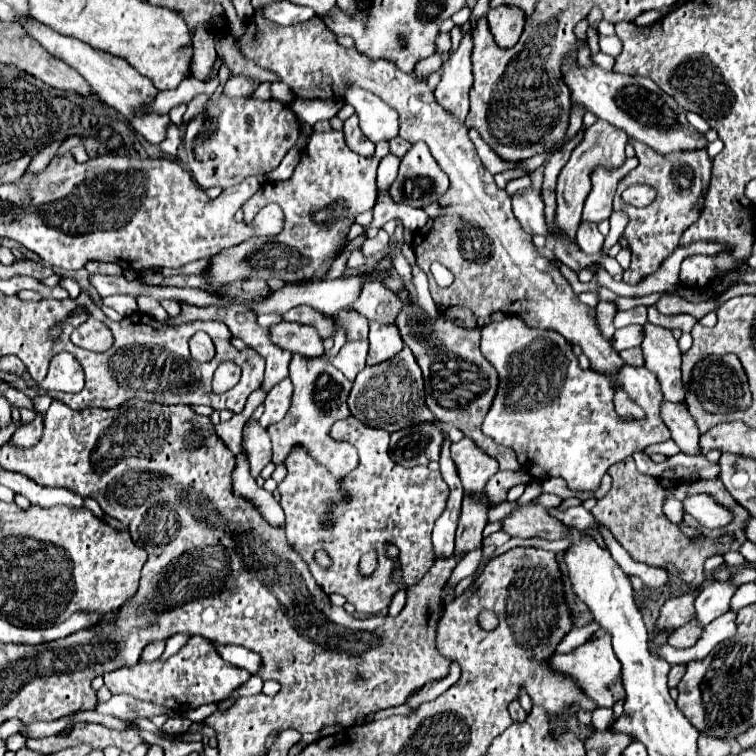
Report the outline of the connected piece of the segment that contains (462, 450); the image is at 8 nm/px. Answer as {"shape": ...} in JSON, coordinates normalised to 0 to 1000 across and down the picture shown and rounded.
{"shape":[[[620,579],[597,587],[597,606],[604,614],[604,627],[615,651],[639,651],[644,635],[657,624],[657,611]]]}

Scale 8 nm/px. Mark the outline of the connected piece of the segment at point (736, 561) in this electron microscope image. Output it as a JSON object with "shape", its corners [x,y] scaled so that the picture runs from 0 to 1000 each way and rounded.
{"shape":[[[962,730],[959,735],[959,746],[962,746],[962,751],[983,751],[985,746],[988,746],[988,741],[983,738],[983,733],[978,733],[978,730]]]}

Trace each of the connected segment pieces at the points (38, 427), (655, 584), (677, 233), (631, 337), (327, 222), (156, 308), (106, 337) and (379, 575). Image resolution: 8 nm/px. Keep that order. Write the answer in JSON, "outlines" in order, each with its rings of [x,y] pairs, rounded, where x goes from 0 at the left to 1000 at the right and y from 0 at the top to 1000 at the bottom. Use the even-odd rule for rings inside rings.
{"outlines":[[[[49,548],[49,553],[44,556],[44,561],[22,566],[22,571],[15,577],[15,585],[22,593],[41,593],[54,579],[54,574],[57,574],[54,569],[57,569],[57,548]]],[[[795,694],[794,705],[806,730],[808,730],[808,735],[816,741],[816,746],[819,746],[832,762],[845,762],[845,765],[851,767],[851,772],[853,772],[856,780],[869,780],[869,778],[874,778],[874,775],[882,772],[885,762],[882,762],[882,757],[880,757],[877,751],[840,743],[840,741],[832,735],[832,730],[813,714],[803,698]]],[[[832,183],[832,190],[837,190],[840,204],[845,209],[845,220],[835,225],[816,246],[813,265],[811,265],[811,280],[827,280],[832,286],[832,294],[827,299],[827,307],[821,310],[832,320],[835,331],[835,352],[824,360],[824,373],[829,376],[845,376],[853,365],[869,360],[880,341],[898,325],[898,315],[930,280],[930,259],[935,257],[935,246],[940,238],[940,209],[935,201],[893,201],[893,206],[872,206],[869,201],[861,201],[861,196],[845,190],[843,185]],[[837,243],[856,243],[861,246],[869,259],[866,265],[853,275],[832,272],[821,265],[821,254]]],[[[829,431],[829,434],[821,434],[821,437],[813,437],[813,444],[811,444],[811,460],[816,466],[827,463],[827,460],[837,460],[837,458],[845,458],[848,455],[848,439],[851,439],[851,431]]],[[[414,175],[401,206],[385,235],[348,243],[324,270],[324,296],[332,296],[340,280],[364,267],[377,283],[374,304],[358,312],[356,320],[327,317],[308,328],[279,339],[269,368],[282,381],[308,378],[329,368],[369,368],[380,376],[406,376],[430,370],[448,328],[454,325],[470,286],[492,278],[499,262],[499,220],[512,206],[512,188],[501,188],[493,209],[480,209],[464,201],[454,185],[454,175]]],[[[184,392],[181,394],[181,402],[187,414],[198,418],[210,426],[217,427],[224,421],[224,417],[212,401],[205,397],[200,397],[197,393]]],[[[118,421],[104,434],[97,437],[94,452],[99,458],[107,458],[107,460],[142,463],[149,455],[149,444],[147,444],[147,437],[136,426],[128,426],[126,421]]],[[[462,550],[438,566],[438,578],[462,585],[475,601],[475,616],[454,632],[464,661],[459,667],[454,664],[448,643],[433,619],[406,606],[406,598],[385,598],[385,603],[380,603],[380,630],[366,646],[380,685],[380,717],[406,743],[430,786],[446,783],[470,799],[472,810],[499,812],[515,802],[517,788],[528,780],[528,775],[517,770],[520,743],[509,735],[507,720],[520,717],[528,725],[536,772],[554,770],[573,749],[570,698],[591,667],[594,646],[581,624],[570,624],[565,616],[536,619],[520,611],[515,603],[515,571],[507,566],[488,566]],[[417,728],[430,728],[438,735],[438,751],[422,751],[414,743]],[[491,728],[499,730],[499,757],[480,765],[472,759],[472,741]]]]}

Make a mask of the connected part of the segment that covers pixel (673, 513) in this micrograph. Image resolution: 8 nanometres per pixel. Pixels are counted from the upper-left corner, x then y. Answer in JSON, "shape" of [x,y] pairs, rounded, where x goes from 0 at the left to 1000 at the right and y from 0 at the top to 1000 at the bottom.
{"shape":[[[885,656],[882,667],[880,667],[880,677],[882,677],[882,683],[885,683],[890,690],[901,693],[901,685],[903,685],[903,667],[901,667],[898,661],[893,661],[893,656]]]}

